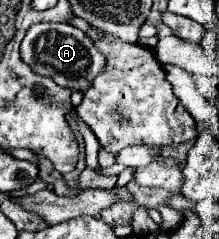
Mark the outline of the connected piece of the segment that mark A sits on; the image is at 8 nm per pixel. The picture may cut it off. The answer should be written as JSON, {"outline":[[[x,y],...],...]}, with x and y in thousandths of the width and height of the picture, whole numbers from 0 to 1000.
{"outline":[[[169,96],[142,105],[87,188],[96,247],[178,314],[233,322],[269,364],[324,381],[388,381],[416,364],[425,331],[479,297],[479,230],[434,197],[434,180],[361,121],[306,96]]]}

